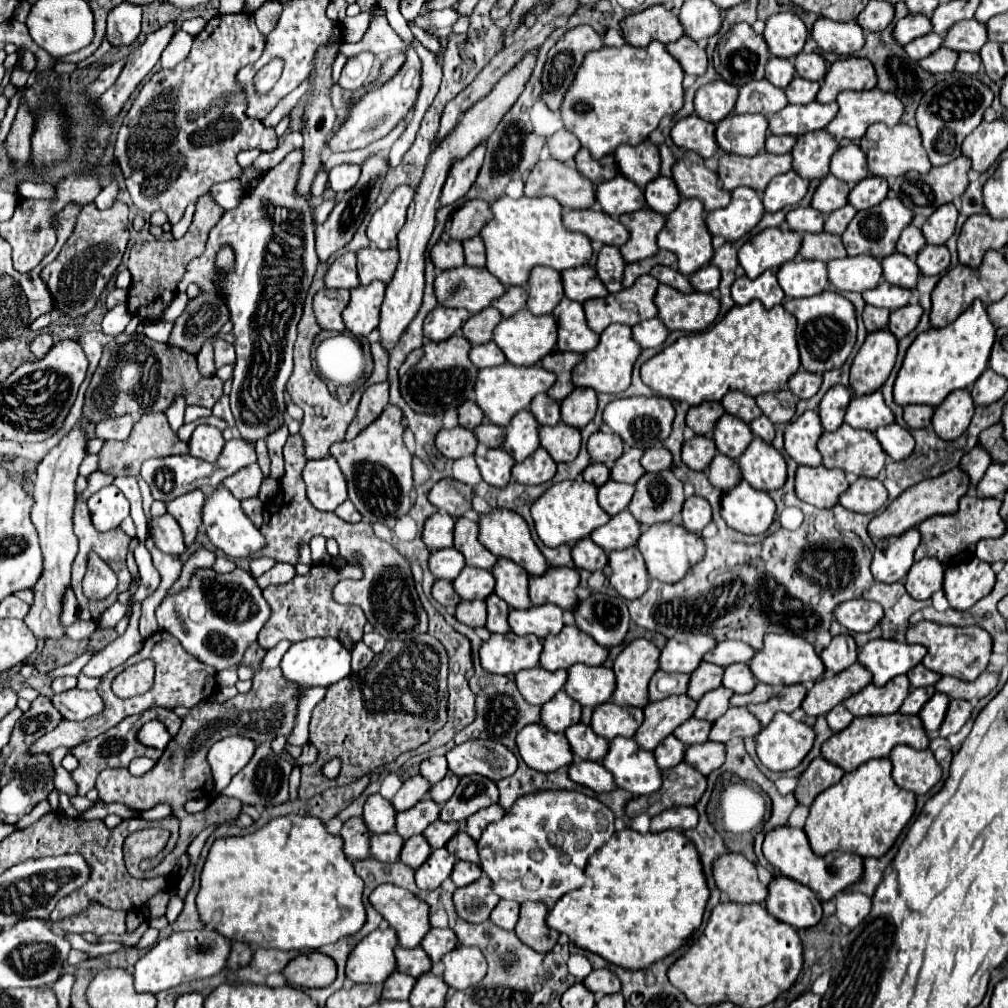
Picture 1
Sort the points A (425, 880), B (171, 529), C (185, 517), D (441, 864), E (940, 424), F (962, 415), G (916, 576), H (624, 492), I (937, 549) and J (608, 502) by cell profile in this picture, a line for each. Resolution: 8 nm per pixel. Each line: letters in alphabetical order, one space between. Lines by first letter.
A D
B
C
E F
G
H J
I

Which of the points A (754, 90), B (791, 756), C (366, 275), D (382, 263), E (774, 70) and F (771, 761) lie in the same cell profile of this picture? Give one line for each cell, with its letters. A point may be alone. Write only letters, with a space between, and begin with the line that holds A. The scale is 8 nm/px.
A
B F
C D
E

